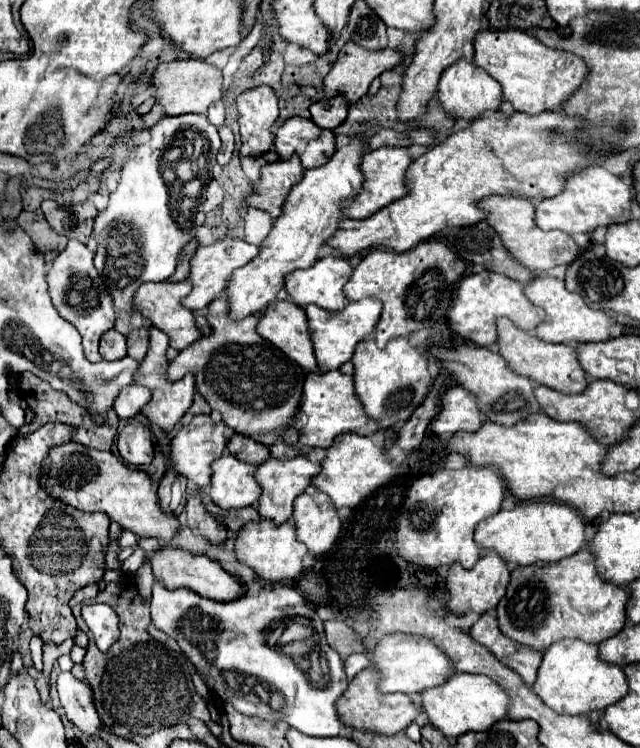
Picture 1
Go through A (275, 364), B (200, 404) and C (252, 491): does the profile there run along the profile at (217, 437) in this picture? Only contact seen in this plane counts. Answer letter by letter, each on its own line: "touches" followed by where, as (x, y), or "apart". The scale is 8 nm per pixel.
A: touches (227, 427)
B: touches (194, 417)
C: touches (210, 469)

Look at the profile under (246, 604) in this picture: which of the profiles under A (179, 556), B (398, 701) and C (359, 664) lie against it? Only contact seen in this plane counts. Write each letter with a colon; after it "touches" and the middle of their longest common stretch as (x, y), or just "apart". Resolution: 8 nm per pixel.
A: touches (198, 593)
B: touches (335, 706)
C: touches (344, 671)

